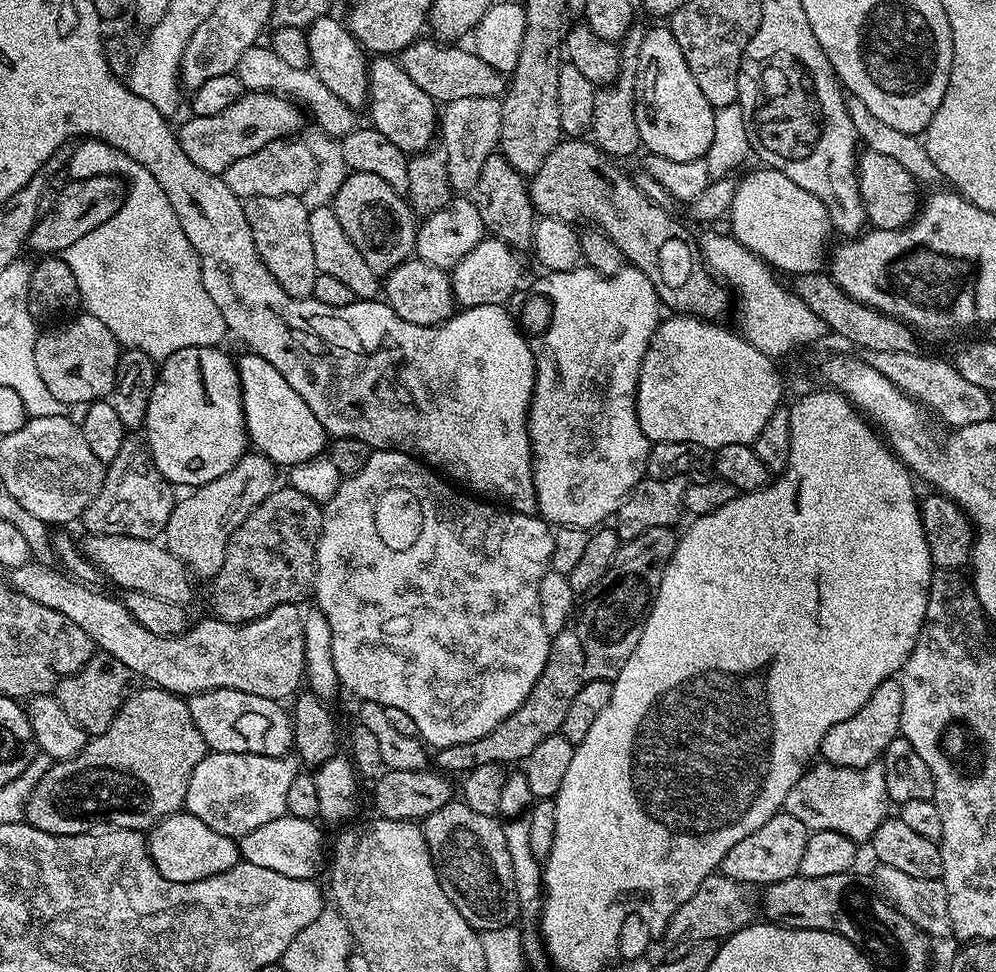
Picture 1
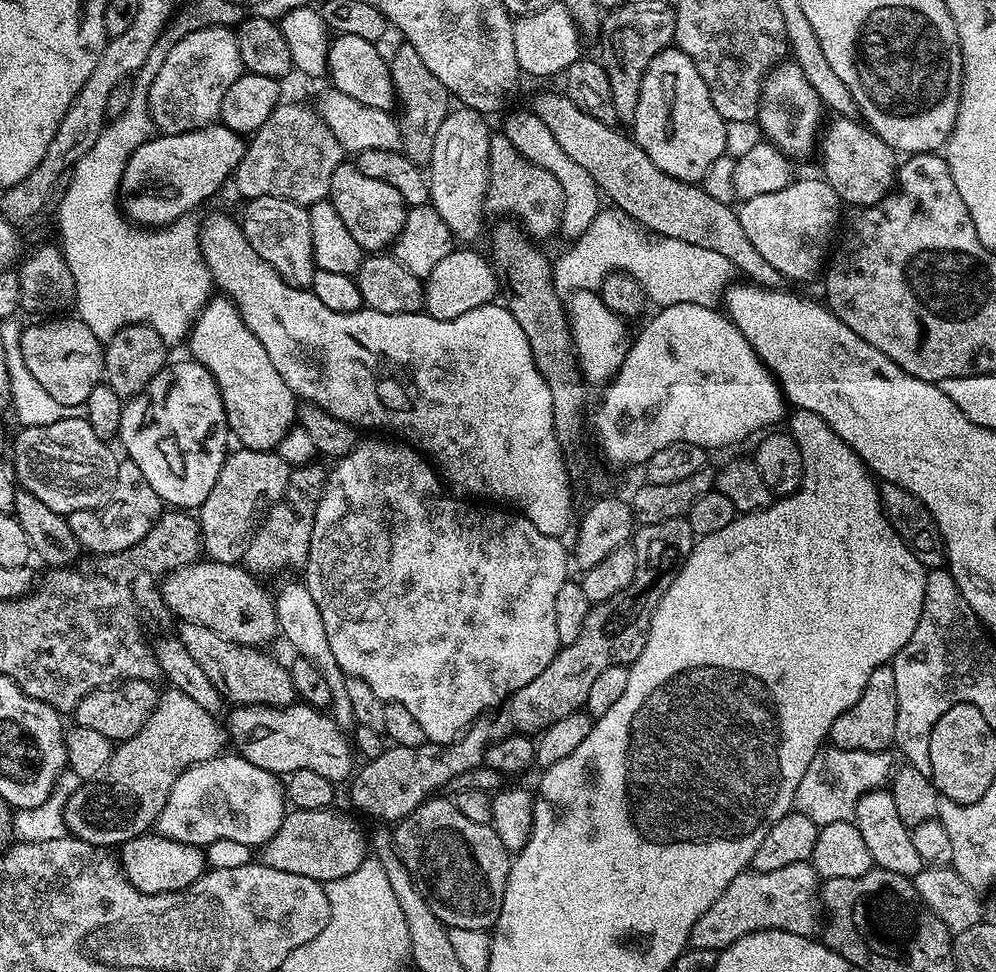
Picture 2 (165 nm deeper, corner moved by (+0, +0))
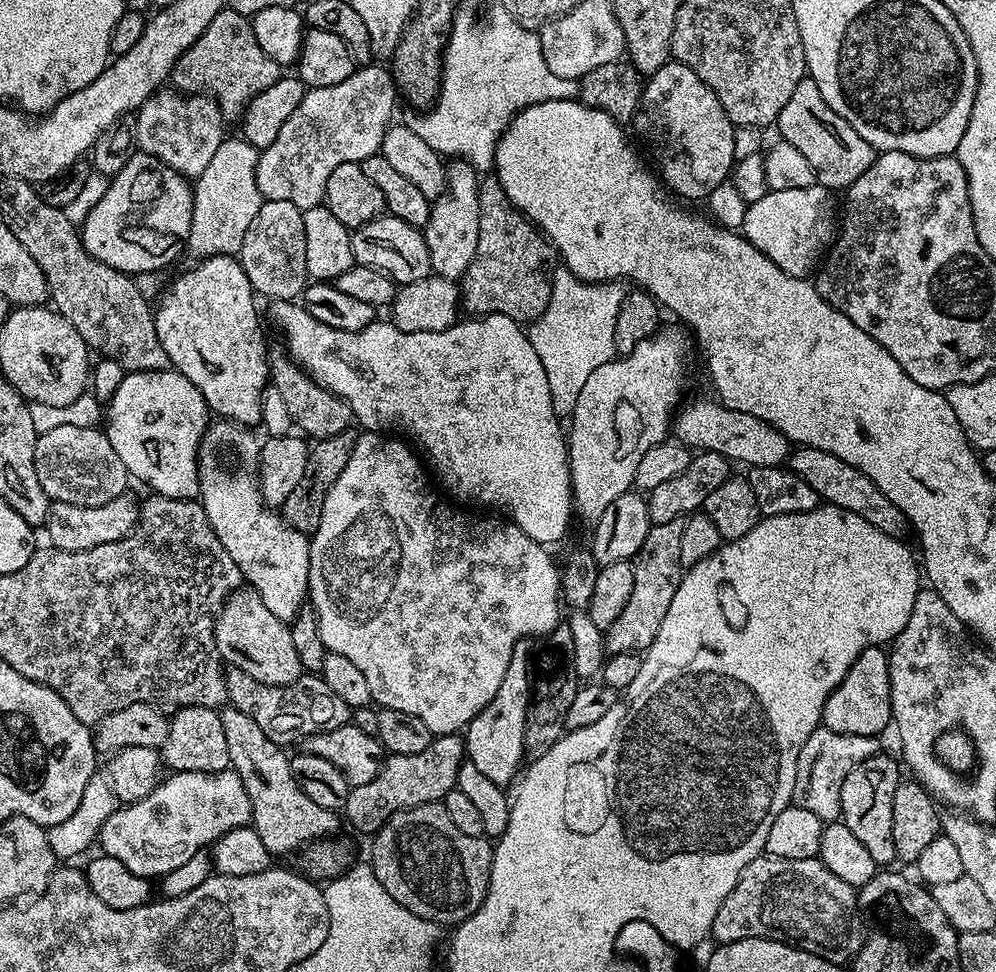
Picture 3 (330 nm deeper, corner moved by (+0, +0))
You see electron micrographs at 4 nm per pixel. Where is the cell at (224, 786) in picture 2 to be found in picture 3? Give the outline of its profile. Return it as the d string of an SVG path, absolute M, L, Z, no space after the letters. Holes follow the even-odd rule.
M175 772L167 775L146 798L117 807L103 823L98 846L105 855L122 862L131 873L161 878L185 864L196 852L213 845L217 838L228 831L247 825L251 819L250 798L236 772Z

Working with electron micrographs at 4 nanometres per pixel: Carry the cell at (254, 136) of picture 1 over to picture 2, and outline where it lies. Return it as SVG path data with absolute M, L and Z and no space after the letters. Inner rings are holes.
M219 122L211 123L205 128L194 129L192 132L160 134L156 137L157 140L145 139L144 144L138 146L134 154L130 154L120 183L123 215L133 225L147 226L152 230L165 224L173 224L179 216L189 215L196 210L192 208L198 207L203 200L210 199L224 183L228 184L244 156L246 147L241 133L225 128Z

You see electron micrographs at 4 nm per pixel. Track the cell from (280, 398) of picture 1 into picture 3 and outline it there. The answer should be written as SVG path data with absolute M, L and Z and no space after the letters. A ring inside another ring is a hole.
M205 256L197 259L195 263L196 265L189 272L182 273L180 278L173 282L172 288L165 294L161 304L155 305L154 315L156 317L156 329L158 330L158 342L162 342L162 346L166 350L169 365L175 371L181 372L186 378L190 378L190 382L194 382L194 386L198 386L202 398L217 417L233 420L236 424L245 426L259 425L264 390L270 384L270 344L264 341L264 332L260 329L260 316L256 313L257 293L252 291L250 278L246 278L246 274L236 256Z

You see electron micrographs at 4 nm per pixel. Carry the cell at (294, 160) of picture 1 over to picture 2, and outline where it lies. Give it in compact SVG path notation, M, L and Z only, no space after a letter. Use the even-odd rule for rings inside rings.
M278 104L259 130L253 133L245 147L244 156L232 175L232 184L236 186L243 199L270 196L288 199L307 206L328 197L330 178L334 170L344 160L344 151L332 131L321 121L319 113L300 104Z

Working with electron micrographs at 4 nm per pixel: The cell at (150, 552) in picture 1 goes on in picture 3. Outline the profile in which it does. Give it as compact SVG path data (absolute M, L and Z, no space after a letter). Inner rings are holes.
M241 586L228 595L224 607L216 615L214 638L221 661L225 665L233 664L237 673L258 678L258 682L292 684L304 672L302 662L298 662L298 654L294 650L291 627L270 614L266 602L262 602L253 588Z

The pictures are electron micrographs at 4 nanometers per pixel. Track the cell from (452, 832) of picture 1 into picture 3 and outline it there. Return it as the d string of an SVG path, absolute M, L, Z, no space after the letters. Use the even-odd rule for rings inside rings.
M443 803L420 804L417 808L395 812L384 821L371 840L370 863L378 882L382 882L386 894L390 894L398 906L406 906L406 910L418 914L418 918L433 920L441 926L455 926L470 918L478 906L482 906L490 882L493 845L484 836L462 834L462 830L450 822L450 814L446 814Z

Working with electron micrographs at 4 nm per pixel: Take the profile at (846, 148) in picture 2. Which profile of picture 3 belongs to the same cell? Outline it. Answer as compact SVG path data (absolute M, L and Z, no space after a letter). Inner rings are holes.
M811 78L794 86L794 94L790 94L790 102L782 106L782 114L775 127L780 128L779 139L792 144L794 150L800 151L806 162L814 166L816 183L829 190L847 190L851 184L858 182L858 178L862 178L862 174L866 174L866 170L870 170L878 155L877 149L872 148L870 142L866 142L866 138L862 138L862 134L846 122L846 118L834 114L834 110L826 106L822 90L818 90Z

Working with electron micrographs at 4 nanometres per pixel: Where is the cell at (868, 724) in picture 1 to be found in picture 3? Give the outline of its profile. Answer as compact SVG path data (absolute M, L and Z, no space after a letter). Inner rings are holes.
M873 646L867 648L858 656L854 666L842 678L839 686L826 698L826 706L822 710L821 725L834 734L862 734L863 736L879 737L880 732L889 731L892 724L892 691L890 690L890 666L888 665L888 652L883 647Z

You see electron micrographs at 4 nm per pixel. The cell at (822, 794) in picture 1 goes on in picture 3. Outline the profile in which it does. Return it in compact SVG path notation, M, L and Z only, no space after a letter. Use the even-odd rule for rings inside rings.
M823 726L815 728L810 738L806 738L806 746L802 746L798 754L792 804L802 810L810 810L819 820L839 821L842 810L842 782L846 782L846 774L850 774L854 766L862 766L866 758L877 755L881 751L880 742L875 736L834 734L834 730Z

